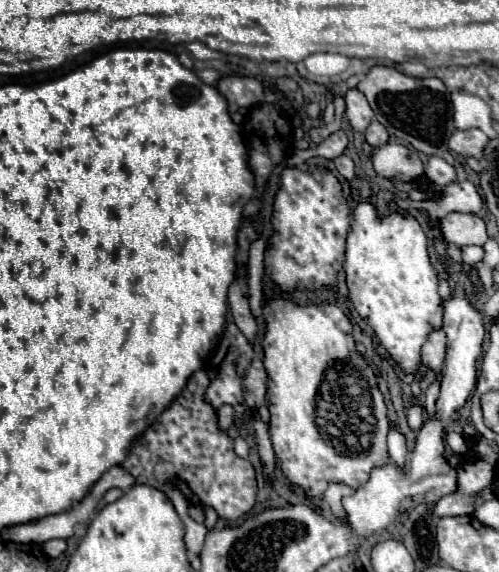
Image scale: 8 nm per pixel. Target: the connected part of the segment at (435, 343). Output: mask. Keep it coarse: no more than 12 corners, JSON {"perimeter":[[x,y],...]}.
{"perimeter":[[433,330],[423,344],[421,360],[431,372],[441,372],[447,336]]}

